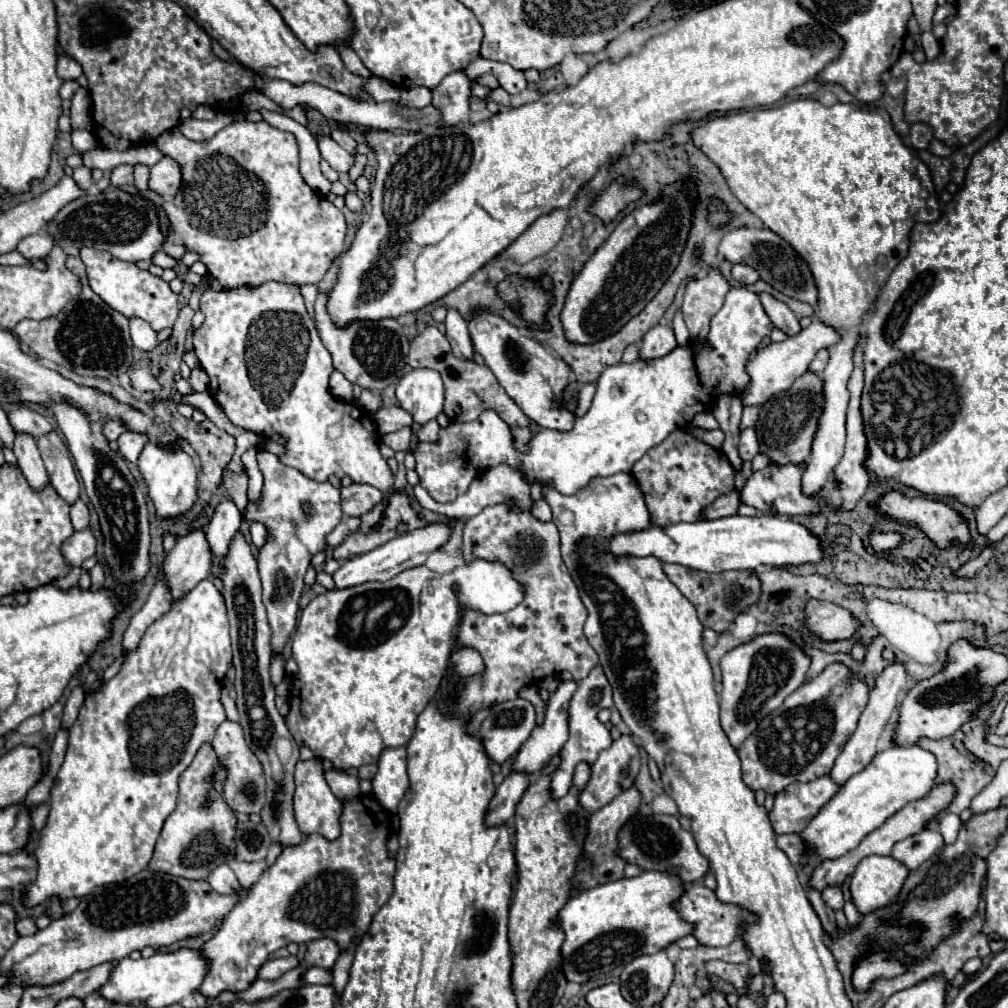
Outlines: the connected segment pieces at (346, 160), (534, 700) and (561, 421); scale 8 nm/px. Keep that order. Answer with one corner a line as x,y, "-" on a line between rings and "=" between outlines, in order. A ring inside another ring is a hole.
317,132
315,136
317,136
321,156
329,162
329,166
333,170
337,170
337,172
349,172
355,158
347,150
343,150
331,136
325,136
323,132
=
527,686
527,688
523,688
519,696
521,696
521,698
525,698
525,700
529,700
529,702
531,702
531,704
537,708
537,722
543,722
543,714
545,714
545,702
539,698
539,694
537,694
535,686
=
475,312
469,322
469,334
475,350
483,356
499,384
533,422
537,422
541,428
559,432
567,432
575,426
575,412
563,406
563,396
567,392
571,374
571,366
567,366
567,362
553,356
543,344
493,312

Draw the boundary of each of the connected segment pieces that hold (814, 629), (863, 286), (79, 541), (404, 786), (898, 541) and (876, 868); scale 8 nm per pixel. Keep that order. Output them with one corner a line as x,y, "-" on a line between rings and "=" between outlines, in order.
809,598
805,604
805,624
809,632
823,642
853,638
855,632
861,628
859,618
853,616
847,608
817,598
=
799,98
783,104
781,108
745,110
723,118
713,118
709,120
709,126
697,128
693,132
693,142
719,166
739,202
803,256
819,294
813,316
819,322
835,328
841,336
841,342
827,348
829,362
821,372
825,402
819,414
811,456
805,462
805,470
801,474
803,494
819,496
829,482
833,468
839,464
845,448
845,414
851,398
847,380
855,368
853,352
861,338
863,316
873,308
879,290
895,266
907,256
909,232
913,224
917,220
935,222
941,216
929,170
919,158
915,162
915,154
911,154
901,136
893,130
885,108
859,108
853,104
823,106
813,98
=
85,528
85,530
79,530
73,536
69,536
61,546
61,554
69,566
81,566
83,560
87,560
95,554
93,532
89,528
=
387,748
377,760
377,774
373,778
373,794
379,804
395,814
399,800
409,790
407,778
407,750
401,748
=
869,532
869,544
877,554
895,550
895,548
903,546
903,542
905,542
905,538
895,532
=
867,856
851,876
851,902
859,914
885,908
899,898
909,870
891,856

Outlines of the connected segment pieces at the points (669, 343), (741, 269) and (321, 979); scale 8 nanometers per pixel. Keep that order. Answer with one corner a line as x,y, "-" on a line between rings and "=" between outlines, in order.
655,326
643,336
639,346
639,358
643,360
661,358
661,356
667,356
671,350
675,350
675,346
677,342
675,342
673,330
665,326
=
735,264
733,270
731,270
731,278
737,280
739,284
755,284
759,280
759,274
751,268
751,266
745,266
745,264
=
311,966
301,974
303,984
331,984
331,980
333,980
331,972
319,966

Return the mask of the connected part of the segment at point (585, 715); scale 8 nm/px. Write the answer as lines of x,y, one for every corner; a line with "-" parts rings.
595,666
587,678
579,680
577,690
573,692
571,700
569,700
569,740
565,742
565,746
559,750
559,766
551,772
551,798
563,798
573,784
573,772
577,768
577,764
587,762
593,764
599,756
601,750
609,748
613,738
609,734
609,730
605,728
603,722
597,720
597,712
601,708
611,708
613,706
613,698
611,698
611,684
607,682
603,668

